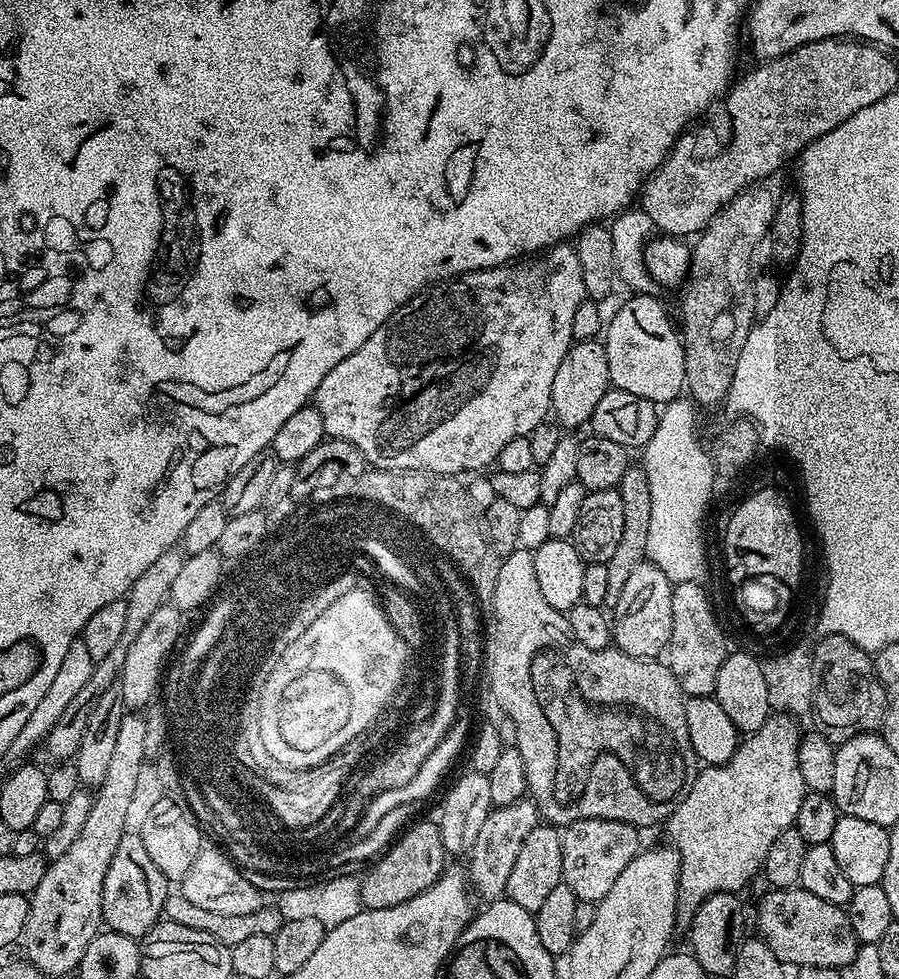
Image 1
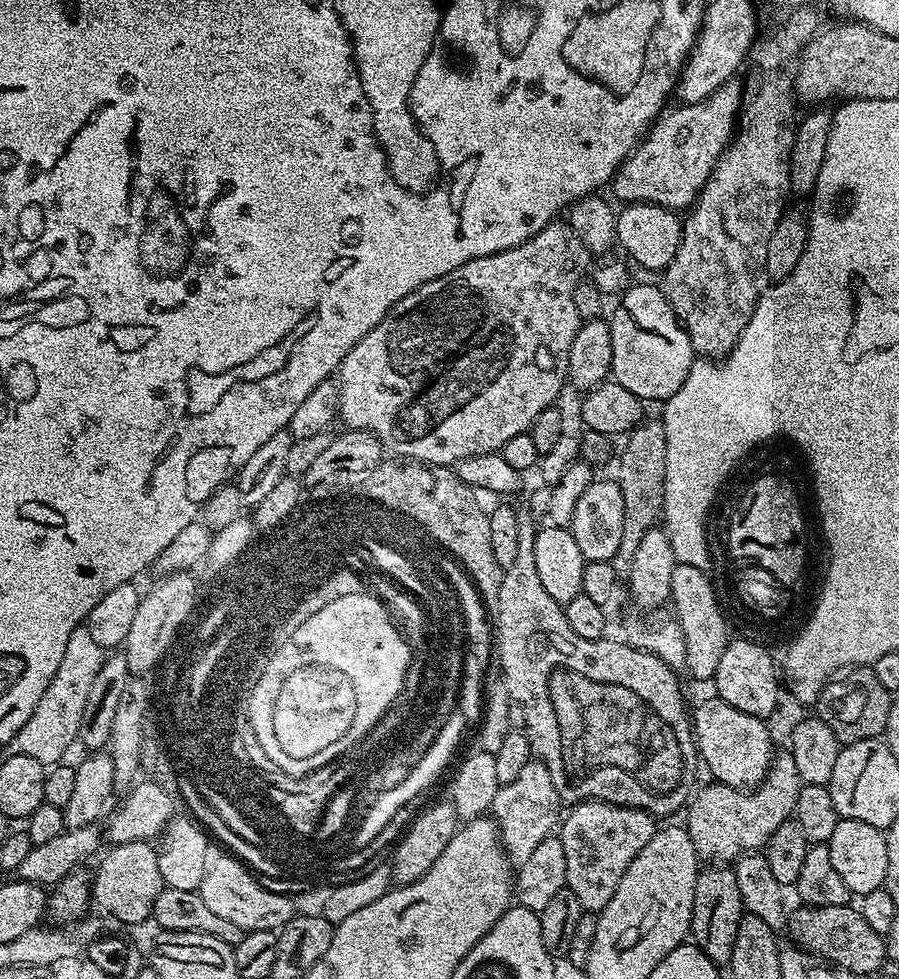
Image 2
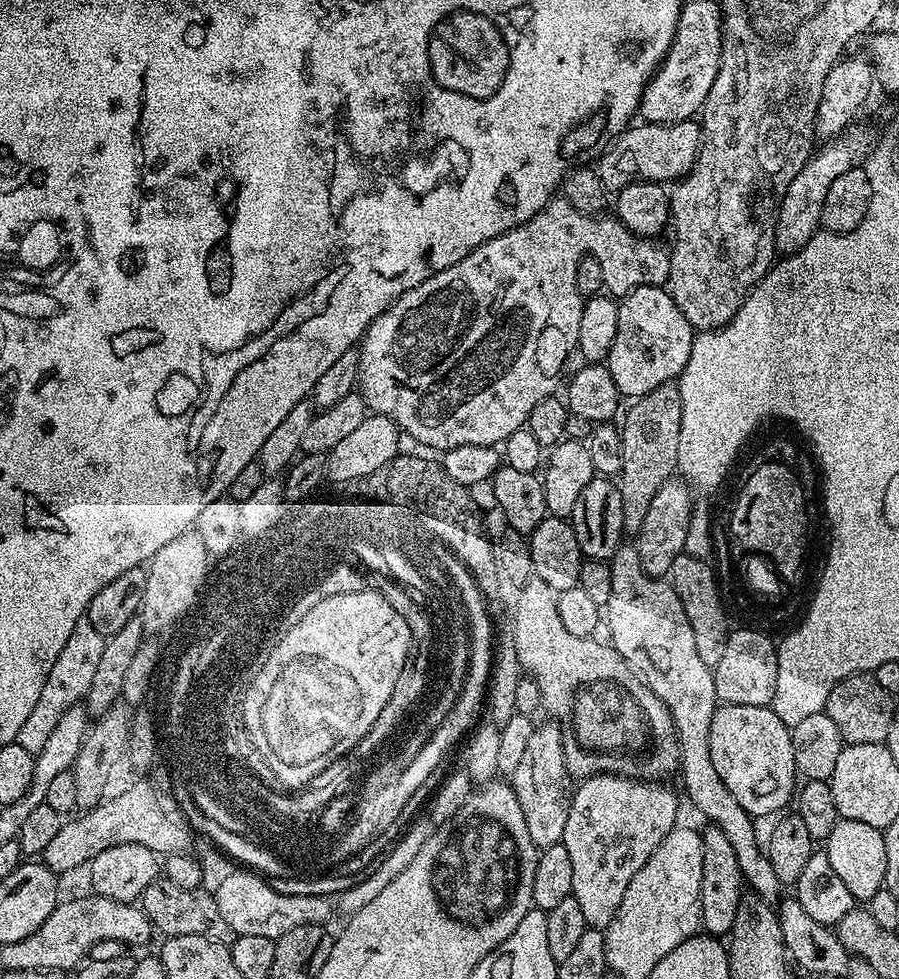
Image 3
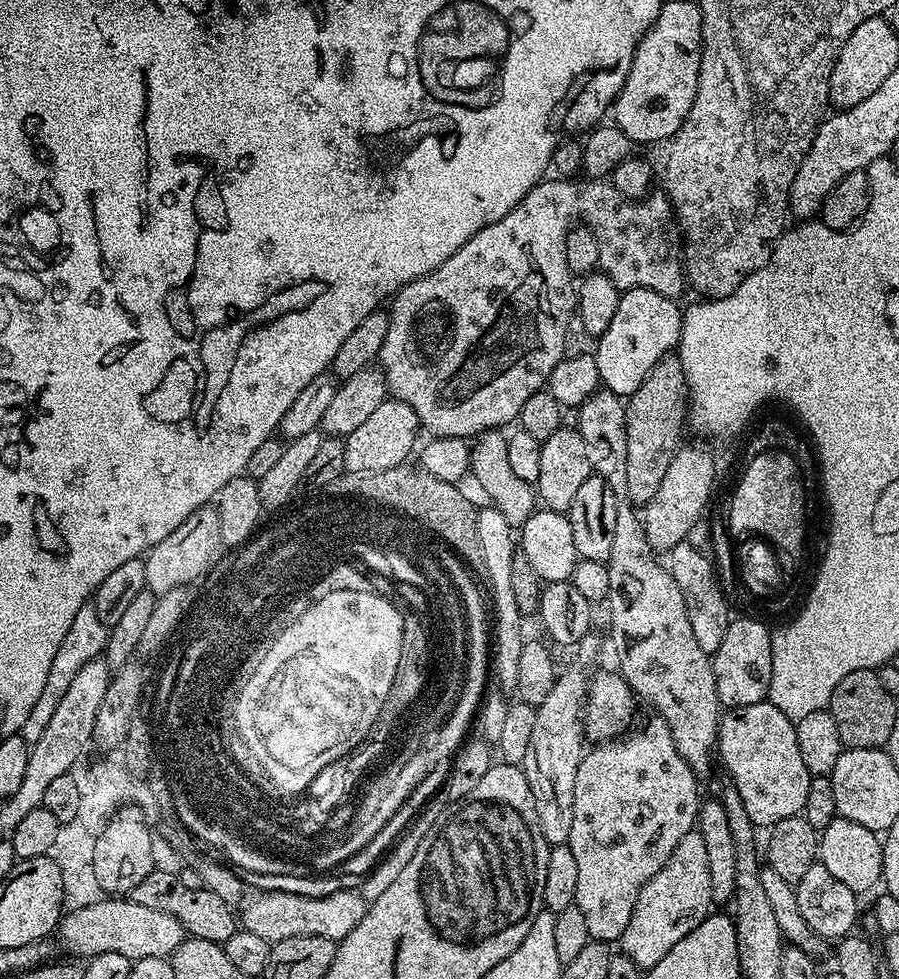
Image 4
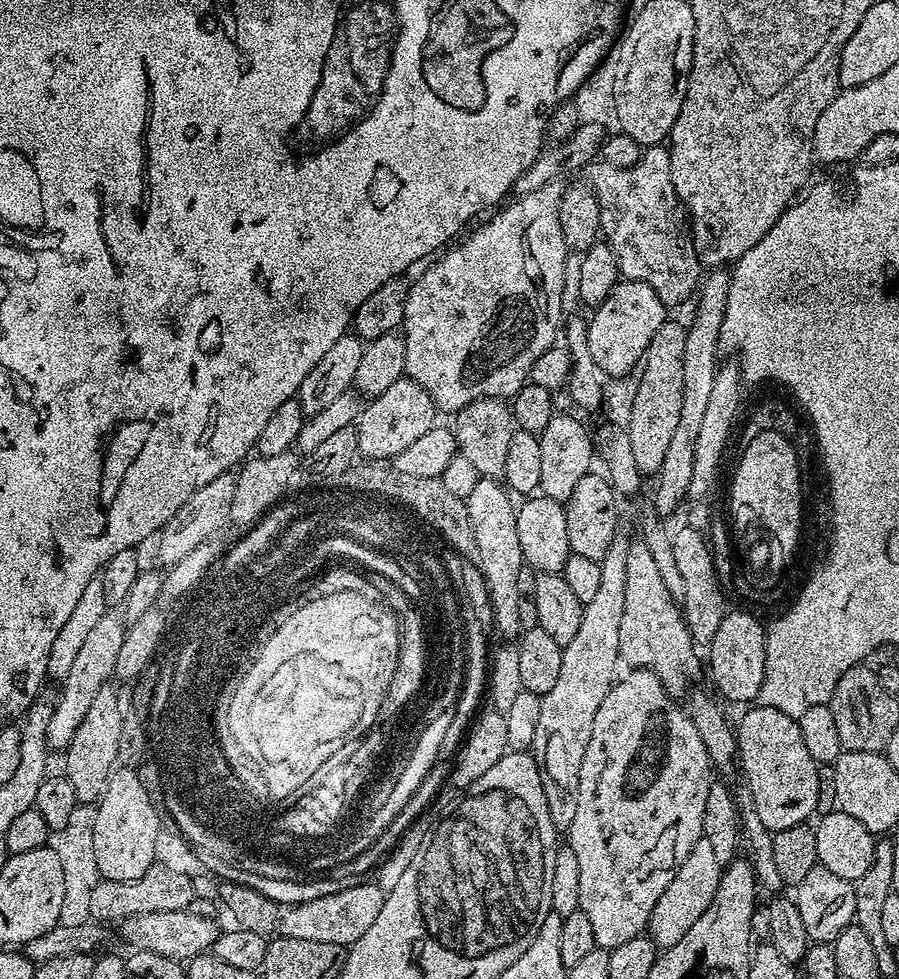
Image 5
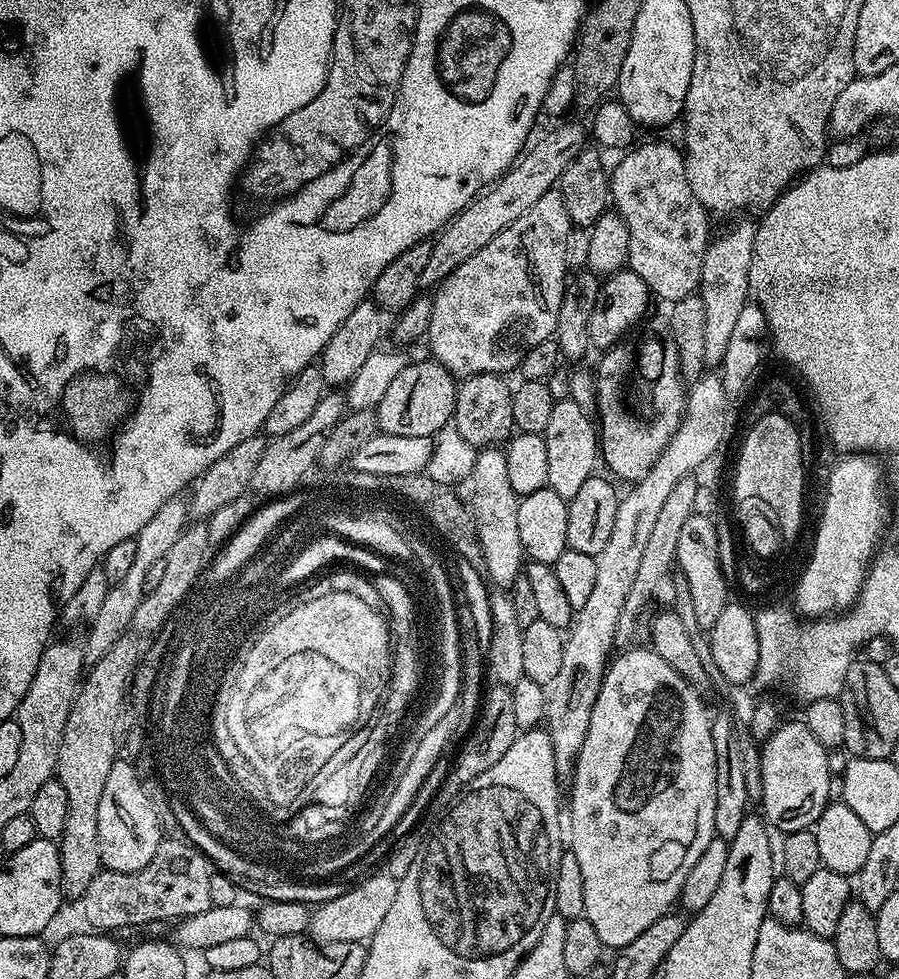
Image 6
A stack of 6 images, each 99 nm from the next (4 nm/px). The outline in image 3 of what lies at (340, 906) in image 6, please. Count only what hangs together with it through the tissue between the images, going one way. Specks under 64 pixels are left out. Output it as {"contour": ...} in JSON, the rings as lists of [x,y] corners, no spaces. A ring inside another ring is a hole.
{"contour":[[[252,870],[243,871],[226,873],[221,878],[220,885],[214,888],[218,910],[222,910],[222,918],[226,918],[230,930],[236,936],[259,934],[261,938],[277,941],[282,934],[290,934],[294,926],[329,923],[334,904],[327,895],[299,896],[276,893],[263,875]]]}

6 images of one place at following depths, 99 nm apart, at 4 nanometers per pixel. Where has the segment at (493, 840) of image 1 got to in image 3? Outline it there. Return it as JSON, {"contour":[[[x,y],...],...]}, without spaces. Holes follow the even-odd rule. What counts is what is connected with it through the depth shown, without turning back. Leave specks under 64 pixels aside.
{"contour":[[[541,723],[534,734],[530,734],[530,743],[526,745],[522,762],[518,762],[518,770],[510,773],[510,783],[518,798],[518,806],[522,806],[522,814],[526,814],[530,838],[540,850],[563,841],[574,791],[574,780],[564,757],[564,733],[560,731],[559,724],[548,723]]]}

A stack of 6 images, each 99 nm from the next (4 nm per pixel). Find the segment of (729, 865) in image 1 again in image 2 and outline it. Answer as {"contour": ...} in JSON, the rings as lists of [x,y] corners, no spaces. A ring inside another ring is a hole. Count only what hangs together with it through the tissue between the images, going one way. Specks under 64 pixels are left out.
{"contour":[[[788,750],[773,759],[768,775],[757,788],[745,790],[708,782],[704,789],[701,787],[691,797],[686,808],[686,829],[699,859],[704,862],[732,862],[745,853],[763,849],[770,834],[774,834],[774,830],[778,830],[778,826],[795,813],[801,787],[798,766],[794,766],[794,758]]]}

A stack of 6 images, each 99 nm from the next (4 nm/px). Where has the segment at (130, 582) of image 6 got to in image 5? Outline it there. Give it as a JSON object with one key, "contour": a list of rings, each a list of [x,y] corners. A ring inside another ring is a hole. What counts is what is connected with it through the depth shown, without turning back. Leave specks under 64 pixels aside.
{"contour":[[[108,610],[101,621],[95,625],[94,630],[87,634],[81,649],[75,655],[74,663],[70,666],[70,672],[62,680],[64,689],[60,692],[60,701],[55,701],[50,716],[49,749],[67,749],[69,742],[78,730],[78,726],[82,726],[82,720],[89,713],[90,706],[93,705],[94,698],[98,695],[98,690],[102,690],[102,686],[109,683],[116,675],[118,653],[122,650],[126,631],[125,617],[121,613],[120,617],[116,612],[119,611]]]}

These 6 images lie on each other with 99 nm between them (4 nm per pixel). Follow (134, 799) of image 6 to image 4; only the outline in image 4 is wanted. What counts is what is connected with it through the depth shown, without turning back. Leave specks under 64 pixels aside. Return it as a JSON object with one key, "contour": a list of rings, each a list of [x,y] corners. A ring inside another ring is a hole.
{"contour":[[[121,806],[116,809],[105,823],[104,829],[98,834],[94,847],[94,873],[98,878],[98,886],[104,894],[130,894],[146,874],[150,874],[157,867],[156,852],[152,849],[152,832],[148,829],[149,821],[144,813],[136,806]]]}

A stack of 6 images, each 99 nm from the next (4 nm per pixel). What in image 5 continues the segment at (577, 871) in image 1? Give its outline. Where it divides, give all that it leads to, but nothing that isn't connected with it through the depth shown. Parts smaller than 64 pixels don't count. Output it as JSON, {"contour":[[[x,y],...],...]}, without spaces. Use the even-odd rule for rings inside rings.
{"contour":[[[632,668],[625,672],[625,676],[623,673],[613,683],[606,698],[602,698],[602,706],[598,706],[598,714],[594,714],[594,734],[590,734],[590,746],[586,746],[586,755],[582,757],[582,770],[578,774],[578,810],[574,813],[574,822],[570,822],[570,826],[566,829],[567,847],[572,848],[578,858],[579,912],[586,914],[586,918],[590,918],[596,947],[605,950],[622,946],[622,942],[630,942],[630,938],[641,935],[647,929],[650,918],[654,914],[654,906],[658,906],[658,898],[662,898],[662,890],[666,890],[666,886],[674,882],[674,874],[680,869],[682,862],[686,861],[690,850],[694,849],[694,844],[703,837],[702,818],[706,815],[706,798],[714,782],[714,769],[710,762],[710,754],[706,752],[706,742],[702,742],[698,726],[692,721],[685,705],[667,692],[666,686],[651,669]]]}

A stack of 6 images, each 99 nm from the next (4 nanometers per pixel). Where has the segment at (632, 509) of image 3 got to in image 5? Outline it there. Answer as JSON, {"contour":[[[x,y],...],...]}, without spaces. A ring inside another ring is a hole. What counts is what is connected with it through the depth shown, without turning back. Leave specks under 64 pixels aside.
{"contour":[[[672,318],[665,319],[644,353],[643,364],[639,369],[640,381],[636,384],[636,393],[632,396],[632,409],[628,412],[628,420],[626,419],[635,465],[642,474],[659,473],[662,462],[666,462],[666,450],[670,450],[674,430],[678,430],[678,418],[682,418],[682,372],[687,338],[688,328],[685,325],[680,325]]]}

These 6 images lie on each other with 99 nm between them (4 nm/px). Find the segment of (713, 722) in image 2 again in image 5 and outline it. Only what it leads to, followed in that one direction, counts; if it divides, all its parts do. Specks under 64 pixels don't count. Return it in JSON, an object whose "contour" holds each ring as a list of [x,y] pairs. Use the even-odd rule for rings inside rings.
{"contour":[[[752,706],[738,720],[737,747],[738,758],[742,765],[746,783],[753,791],[755,809],[771,833],[786,830],[790,826],[798,826],[809,819],[808,815],[816,812],[816,803],[820,797],[820,769],[816,760],[806,748],[802,740],[802,730],[797,717],[782,714],[782,710]]]}

